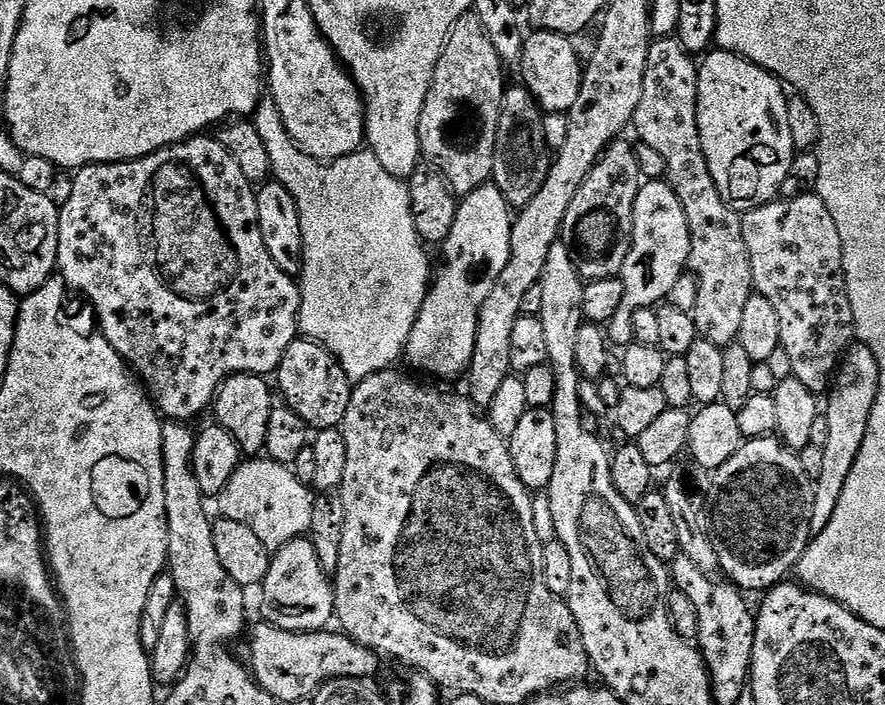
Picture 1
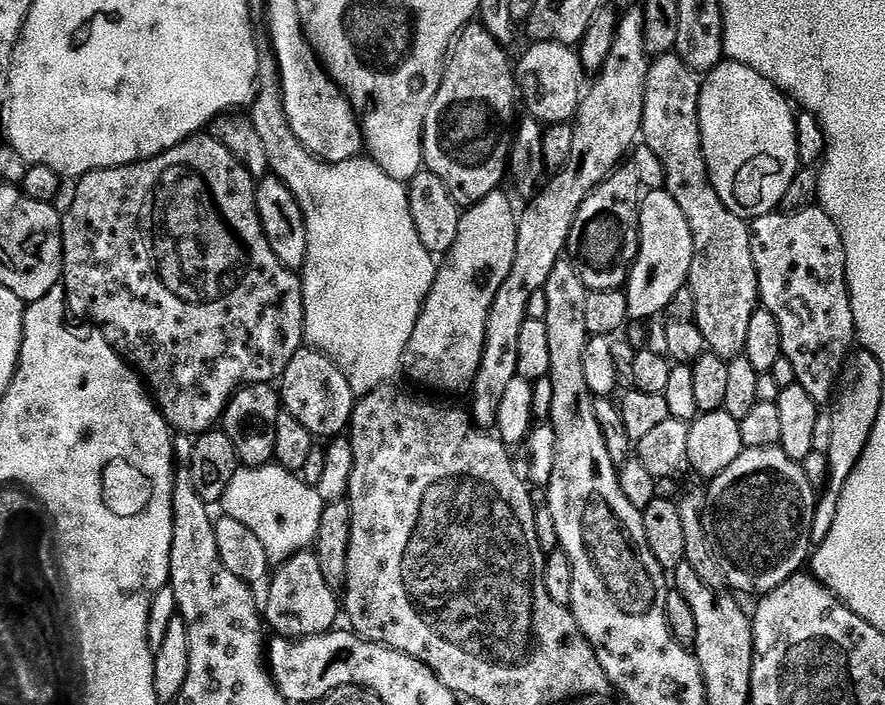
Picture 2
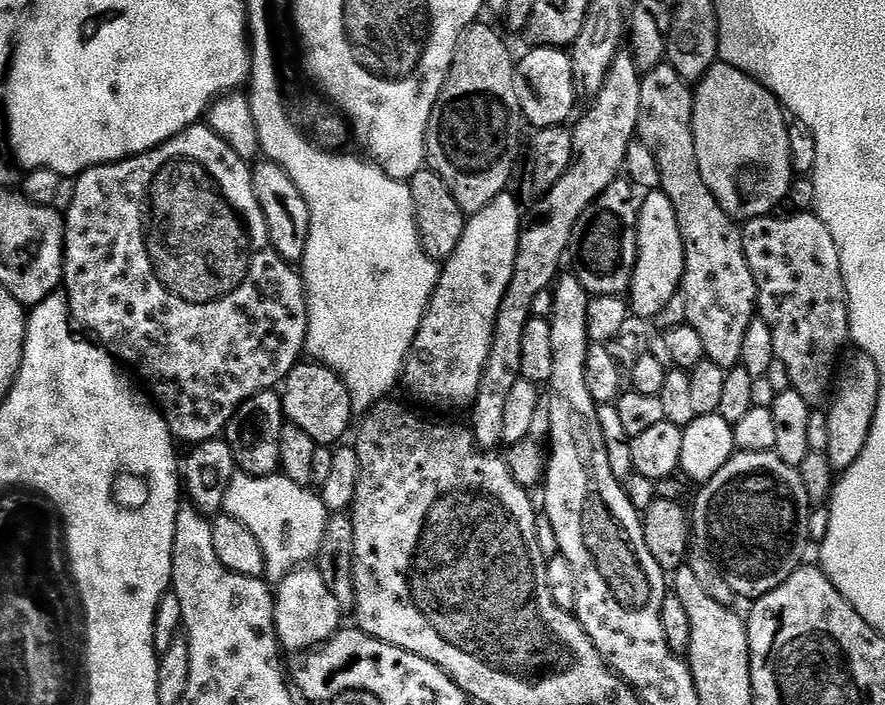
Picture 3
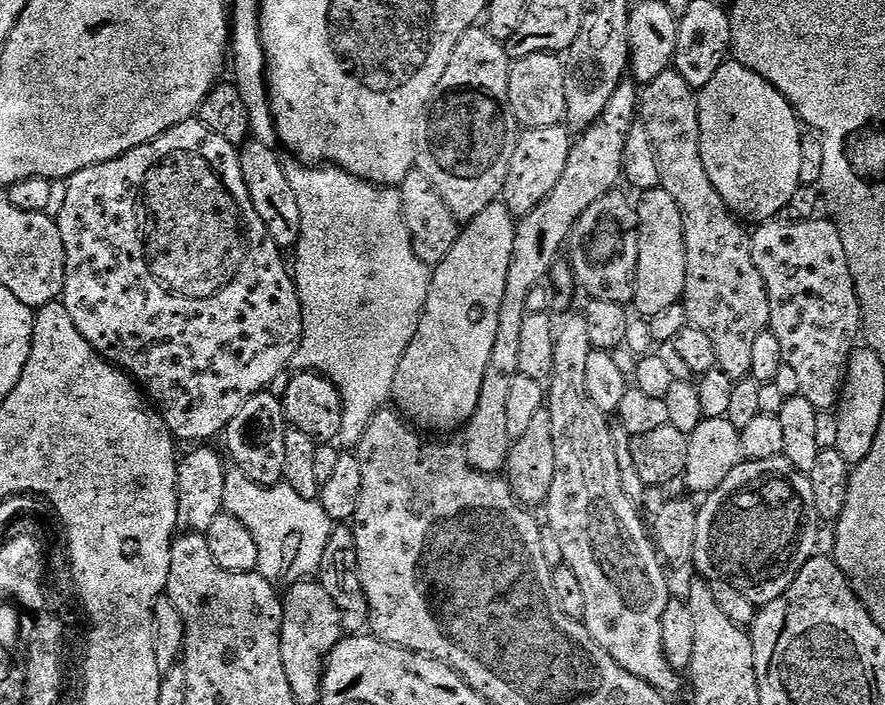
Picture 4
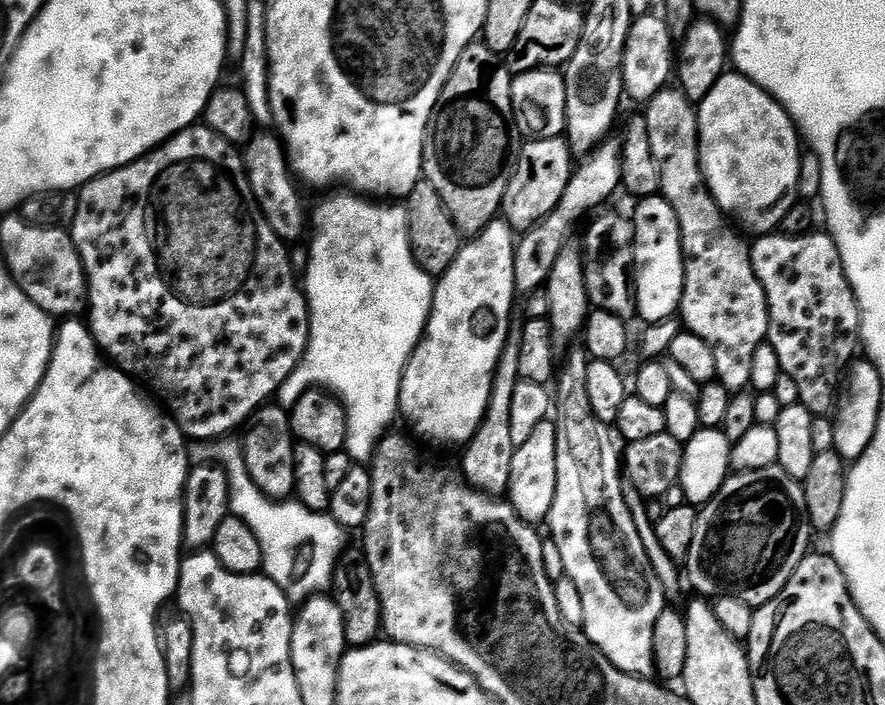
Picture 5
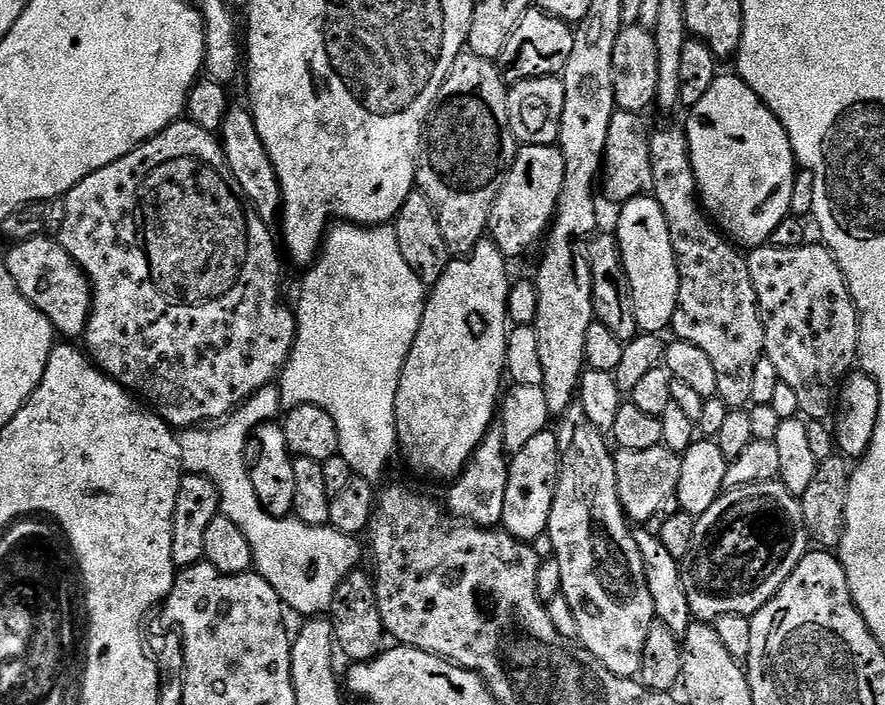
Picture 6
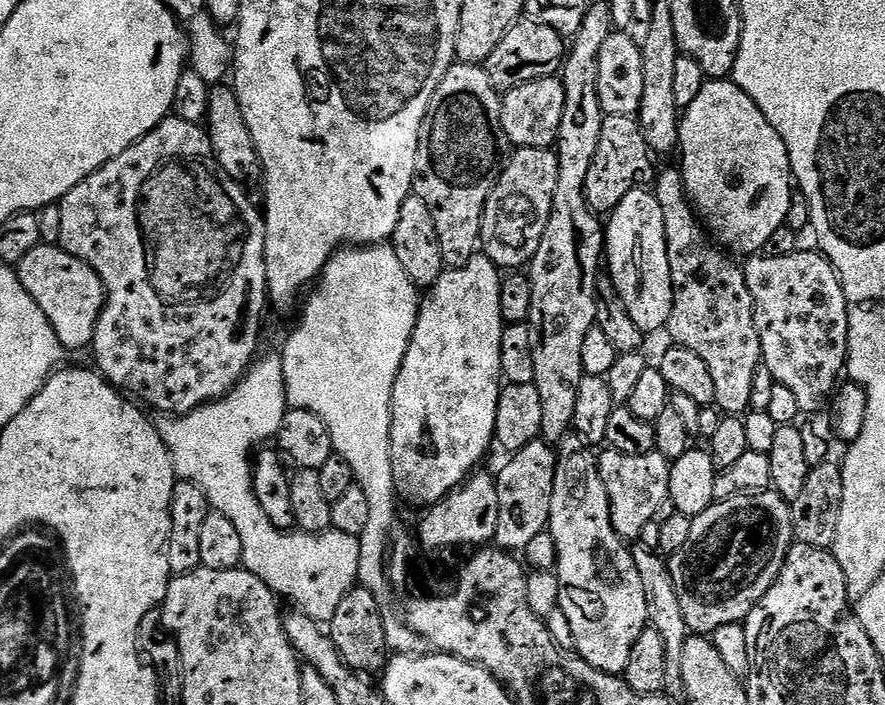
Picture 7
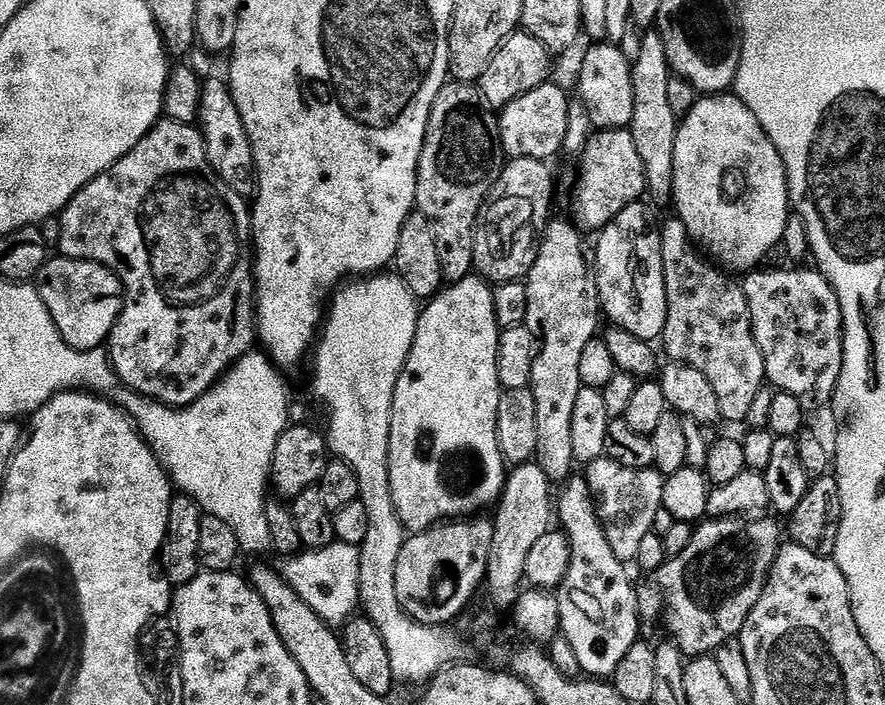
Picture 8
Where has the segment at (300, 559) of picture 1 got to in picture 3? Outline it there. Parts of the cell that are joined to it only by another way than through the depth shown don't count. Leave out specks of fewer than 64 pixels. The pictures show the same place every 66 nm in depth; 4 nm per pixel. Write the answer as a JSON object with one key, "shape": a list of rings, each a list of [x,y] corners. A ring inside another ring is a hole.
{"shape":[[[309,566],[292,572],[274,592],[276,601],[276,638],[281,649],[288,652],[304,652],[315,650],[328,643],[337,632],[341,631],[340,616],[342,610],[338,606],[338,598],[330,594],[326,586],[326,578],[322,578],[319,568]]]}

